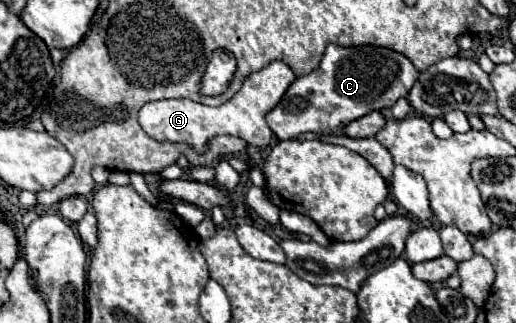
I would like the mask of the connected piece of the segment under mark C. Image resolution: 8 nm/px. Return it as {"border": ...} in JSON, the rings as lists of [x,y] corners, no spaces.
{"border":[[[328,44],[320,66],[290,84],[278,106],[266,114],[266,122],[278,140],[292,140],[304,132],[338,134],[348,122],[374,110],[392,108],[396,100],[406,98],[418,74],[414,64],[394,50]]]}

